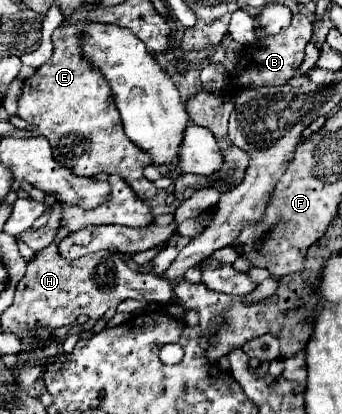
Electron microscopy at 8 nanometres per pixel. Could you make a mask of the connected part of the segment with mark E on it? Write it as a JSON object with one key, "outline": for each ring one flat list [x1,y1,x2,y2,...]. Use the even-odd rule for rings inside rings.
{"outline":[[76,23,54,31,54,53,48,63,40,65,36,73,24,81,16,115,44,135,54,149,52,155,56,161,78,177,88,177,102,171,108,175,116,173,134,193,138,193,142,201,152,201,156,197,156,187,144,177,144,169,152,165,152,155,126,137,110,87,102,75,82,59,82,25,84,23]]}

